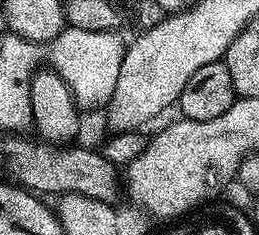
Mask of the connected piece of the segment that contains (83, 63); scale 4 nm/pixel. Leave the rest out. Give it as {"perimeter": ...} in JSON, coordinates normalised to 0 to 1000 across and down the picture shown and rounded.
{"perimeter":[[[263,115],[205,174],[189,272],[243,328],[305,451],[405,451],[432,387],[448,387],[448,336],[463,336],[463,268],[479,268],[490,196],[471,149],[456,132],[309,132]]]}

